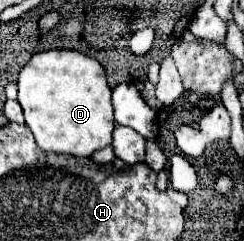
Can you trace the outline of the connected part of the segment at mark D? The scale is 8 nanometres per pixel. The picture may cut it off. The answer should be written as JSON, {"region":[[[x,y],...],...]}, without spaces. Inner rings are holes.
{"region":[[[50,49],[30,57],[18,75],[18,103],[24,109],[24,119],[38,147],[54,153],[68,153],[76,157],[90,157],[94,151],[112,143],[114,129],[114,107],[112,107],[112,89],[108,87],[104,67],[80,51],[72,49]]]}

